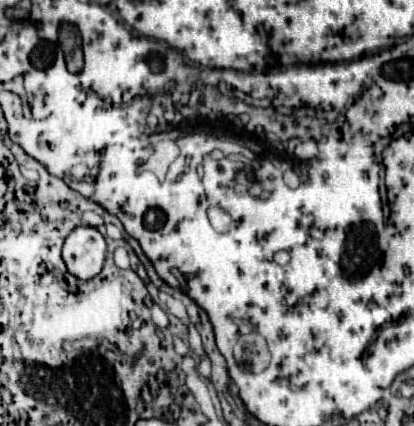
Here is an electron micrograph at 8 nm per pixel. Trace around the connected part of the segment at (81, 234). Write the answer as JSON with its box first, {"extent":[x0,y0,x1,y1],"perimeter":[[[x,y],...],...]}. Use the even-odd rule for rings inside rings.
{"extent":[63,227,107,279],"perimeter":[[[77,227],[63,245],[63,261],[77,279],[93,279],[101,273],[107,255],[105,237],[95,227]]]}

